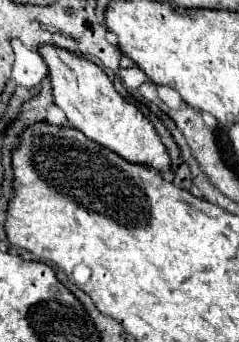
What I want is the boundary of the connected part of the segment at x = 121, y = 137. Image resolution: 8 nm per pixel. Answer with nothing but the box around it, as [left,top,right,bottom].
[40,45,172,175]

